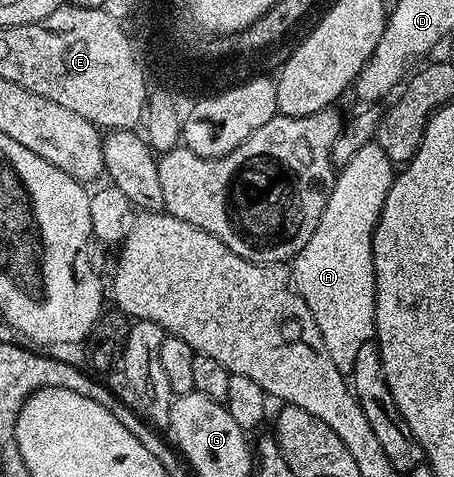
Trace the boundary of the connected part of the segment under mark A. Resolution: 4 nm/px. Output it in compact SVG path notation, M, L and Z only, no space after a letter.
M375 141L358 148L350 164L339 167L336 182L332 185L326 208L322 212L322 220L318 220L318 228L314 228L314 236L306 240L306 248L302 248L302 252L298 252L290 263L292 285L296 287L302 300L306 300L306 308L310 308L314 324L318 324L318 332L322 332L322 340L326 340L326 352L330 352L334 368L338 368L338 372L346 376L351 375L355 356L361 350L362 344L373 341L376 332L376 279L372 277L372 233L376 231L382 204L386 204L393 177L394 164Z

